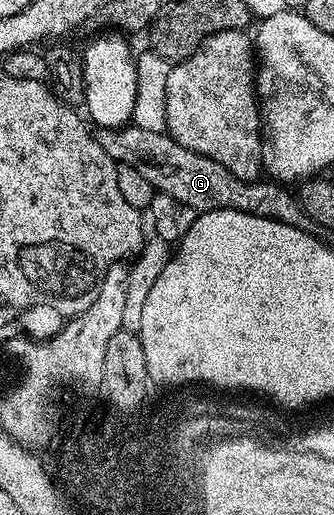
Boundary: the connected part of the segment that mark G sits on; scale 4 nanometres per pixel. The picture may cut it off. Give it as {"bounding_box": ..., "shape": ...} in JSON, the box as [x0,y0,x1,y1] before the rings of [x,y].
{"bounding_box":[95,123,309,228],"shape":[[[129,123],[122,129],[100,129],[95,138],[113,161],[121,165],[133,165],[150,179],[157,193],[174,195],[174,199],[186,203],[186,207],[194,207],[197,214],[215,209],[233,209],[274,219],[290,227],[309,228],[306,211],[300,206],[299,196],[293,190],[292,193],[288,190],[291,188],[272,179],[238,179],[238,175],[230,175],[222,163],[214,163],[214,159],[198,155],[198,151],[190,151],[190,147],[182,147],[182,143],[169,137],[167,132],[150,131]]]}

